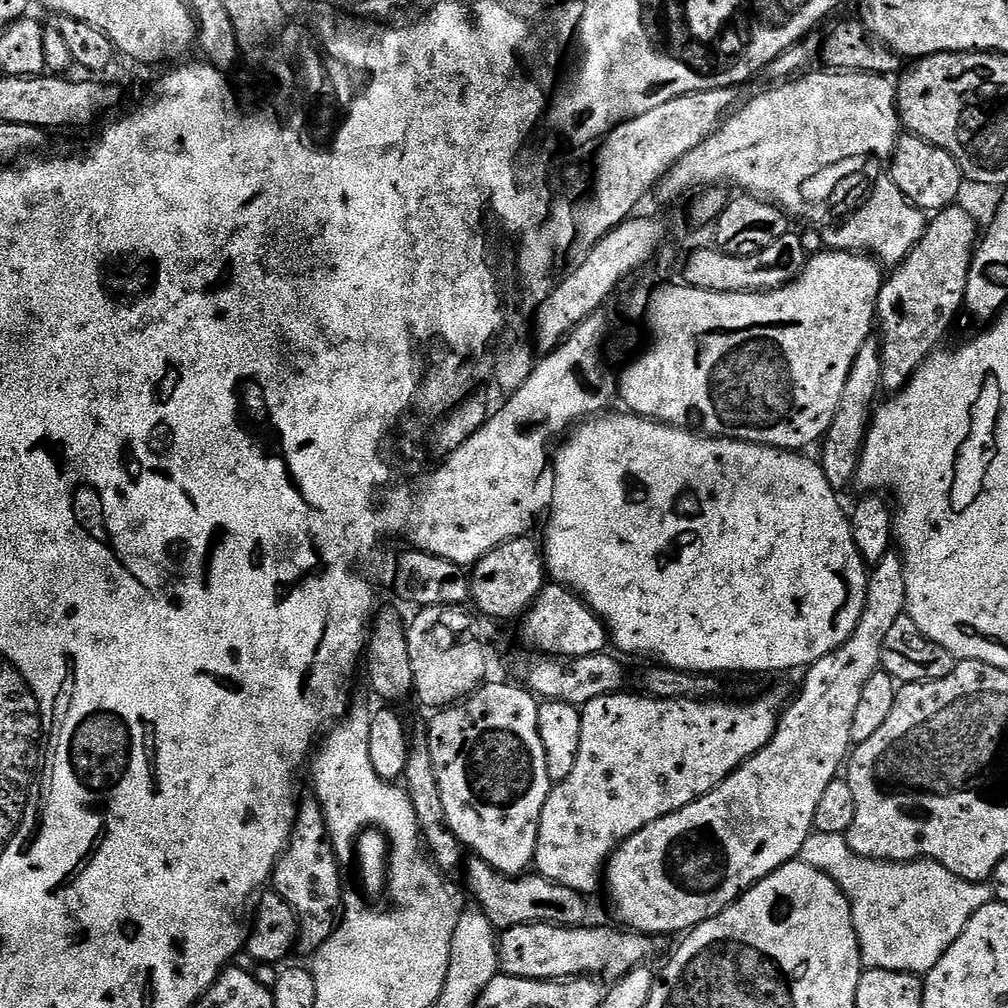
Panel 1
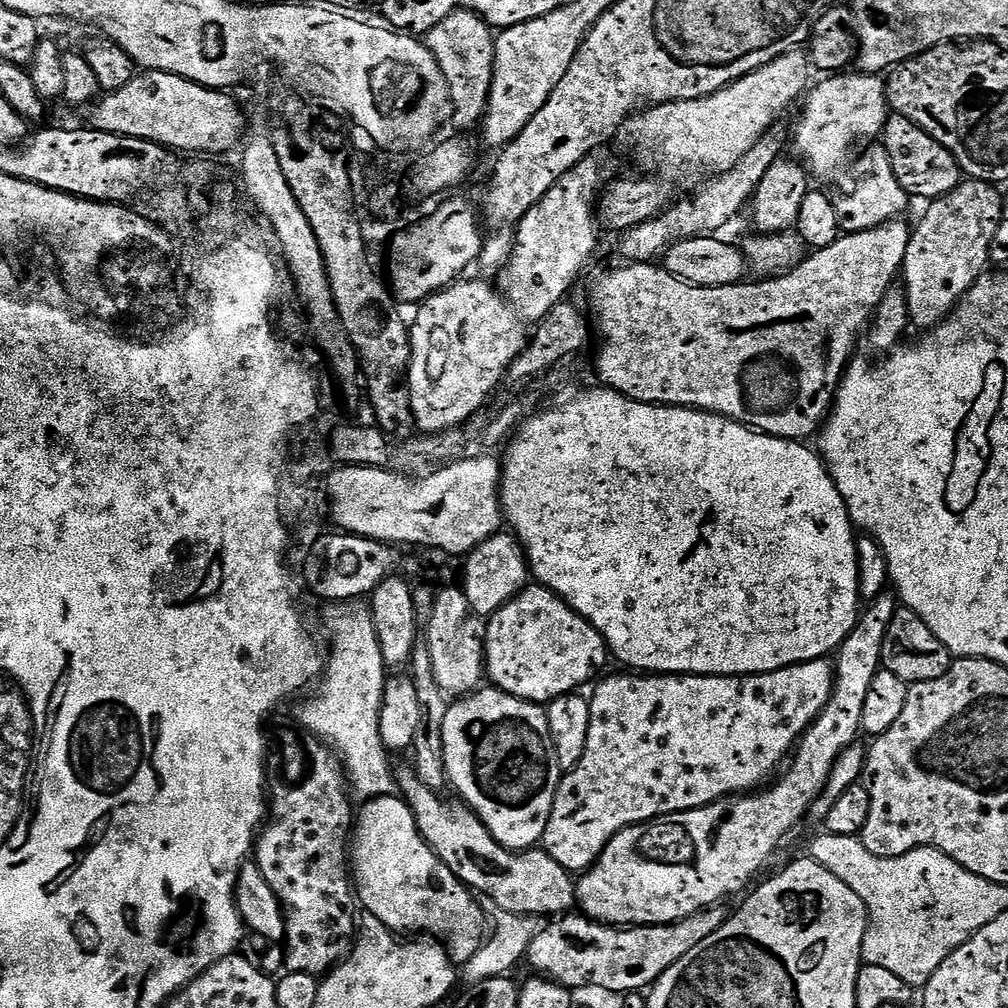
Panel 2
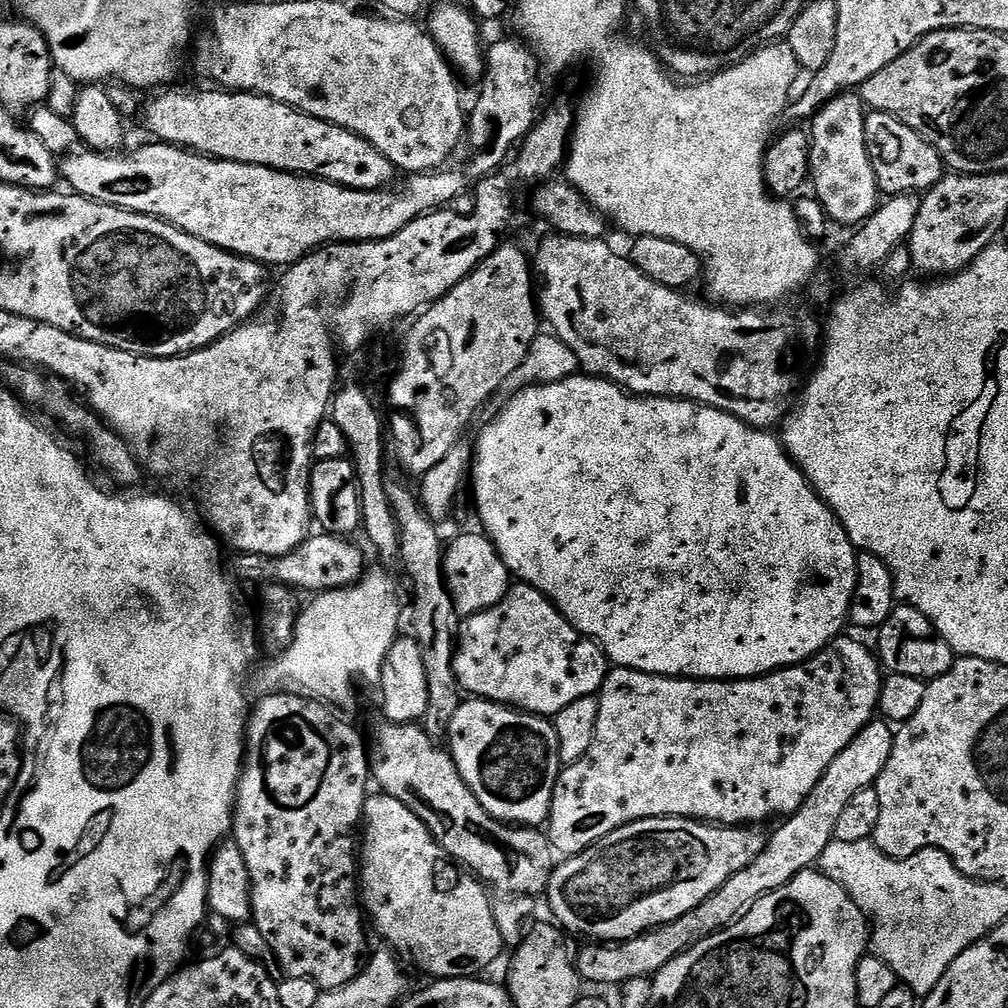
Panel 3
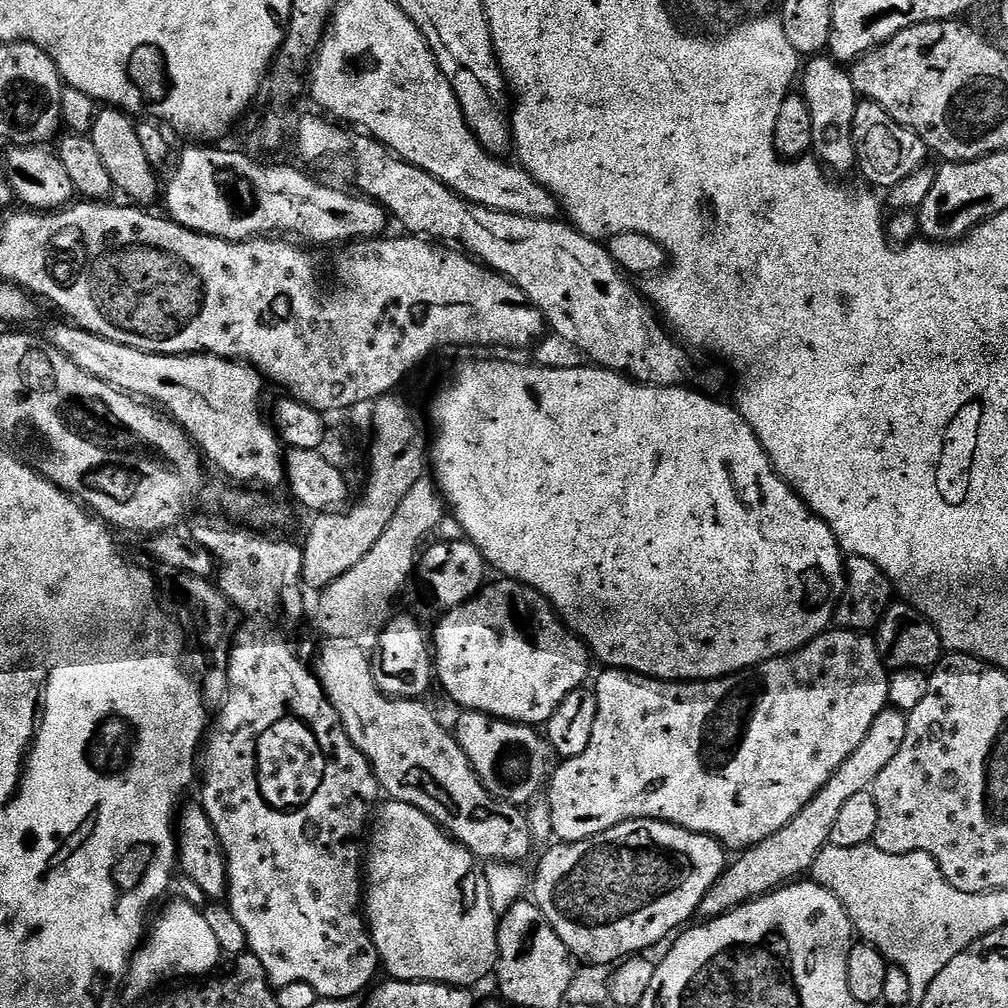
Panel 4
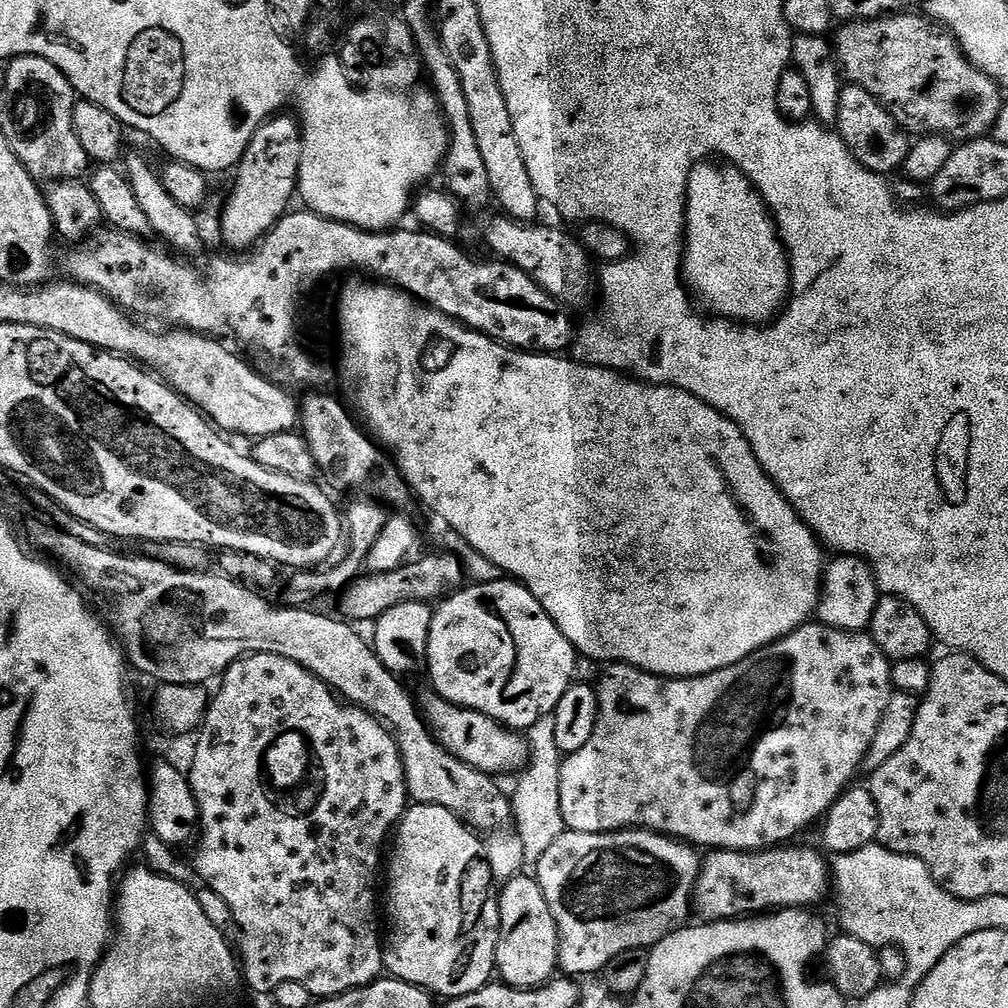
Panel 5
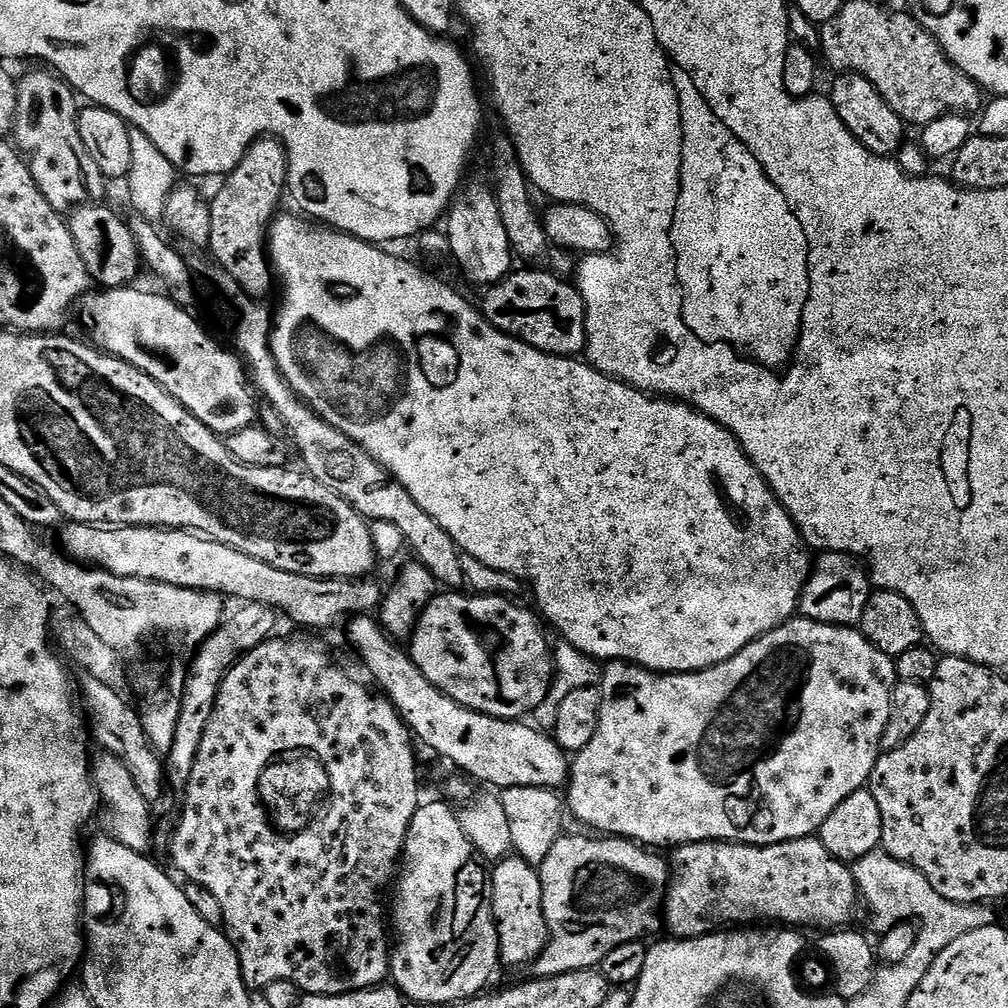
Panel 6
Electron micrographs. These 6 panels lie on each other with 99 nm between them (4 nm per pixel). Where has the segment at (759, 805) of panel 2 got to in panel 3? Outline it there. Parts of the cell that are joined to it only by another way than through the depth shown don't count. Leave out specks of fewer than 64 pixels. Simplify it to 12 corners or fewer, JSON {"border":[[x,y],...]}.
{"border":[[635,820],[553,867],[555,923],[623,942],[764,849],[756,826]]}

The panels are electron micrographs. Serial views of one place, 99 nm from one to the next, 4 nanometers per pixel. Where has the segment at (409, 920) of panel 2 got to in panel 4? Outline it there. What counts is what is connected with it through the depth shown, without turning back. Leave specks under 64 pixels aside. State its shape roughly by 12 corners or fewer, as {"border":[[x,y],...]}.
{"border":[[381,803],[362,912],[393,980],[493,975],[477,857]]}

